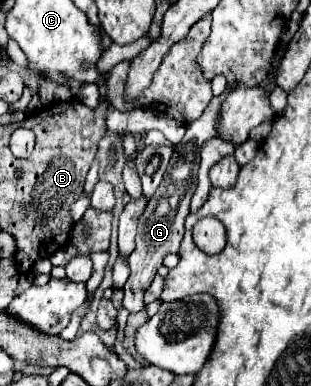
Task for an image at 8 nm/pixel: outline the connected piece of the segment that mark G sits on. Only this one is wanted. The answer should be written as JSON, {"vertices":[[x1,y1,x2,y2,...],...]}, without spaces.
{"vertices":[[228,87,220,97,214,97,210,101,210,105,204,109,204,113,196,121,186,125,186,135,174,147,168,171,164,173,162,183,158,185,156,193,152,195,150,205,146,207,146,213,142,213,142,217,138,221,136,249,128,257,130,277,128,277,126,285,124,285,124,299,122,299,122,305,124,305,124,309,128,313,138,313,138,311,144,309,144,291,150,287,158,267,162,265,162,261,164,261,164,257,168,253,176,253,178,251,178,245,180,245,180,241,184,237,184,219,190,213,190,199,192,199,194,189,196,189,196,175,198,175,198,165,200,165,200,149,202,149,204,141,216,137,214,129,216,129,216,119,218,119,218,103,230,91,232,89]]}

